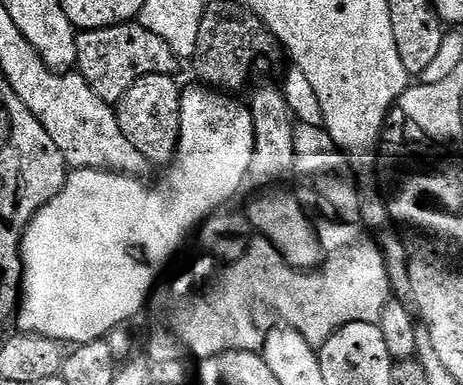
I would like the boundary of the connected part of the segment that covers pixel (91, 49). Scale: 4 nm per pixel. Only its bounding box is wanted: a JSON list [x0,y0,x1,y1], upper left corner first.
[75,21,178,104]

